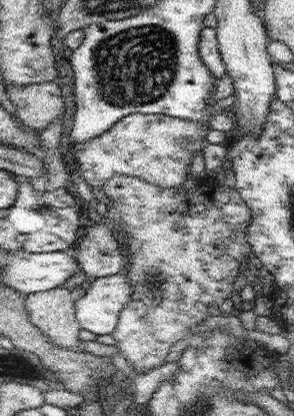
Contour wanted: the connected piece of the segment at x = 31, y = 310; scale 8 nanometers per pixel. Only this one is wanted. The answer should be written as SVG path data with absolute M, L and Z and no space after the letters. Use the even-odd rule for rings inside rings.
M62 285L50 291L25 296L25 309L30 320L55 345L72 352L84 352L78 347L78 332L82 329L75 317L75 304L84 296L86 285L66 290Z

